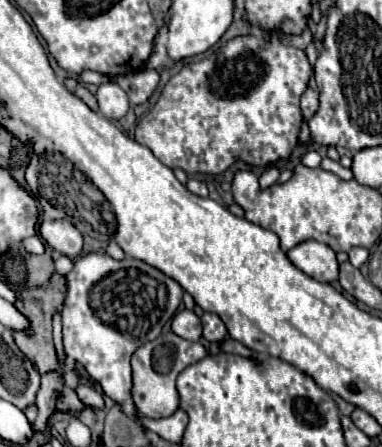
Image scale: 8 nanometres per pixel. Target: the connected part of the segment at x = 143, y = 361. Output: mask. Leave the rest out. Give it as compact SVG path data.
M173 332L161 334L157 340L143 344L131 358L133 368L133 402L137 410L147 418L165 418L171 416L179 408L179 396L175 380L177 376L191 364L203 360L207 356L207 350L199 342L189 342Z

